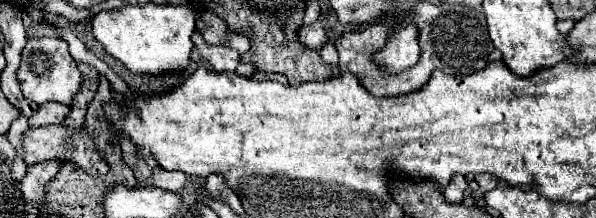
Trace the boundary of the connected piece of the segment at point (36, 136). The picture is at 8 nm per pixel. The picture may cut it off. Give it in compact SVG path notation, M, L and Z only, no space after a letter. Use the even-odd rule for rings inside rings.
M38 126L38 128L28 128L22 136L22 158L28 166L38 164L42 160L50 158L60 158L60 160L72 160L78 168L82 168L88 174L106 174L108 164L106 160L98 154L92 138L84 136L82 132L76 132L80 138L70 138L70 132L64 126Z

